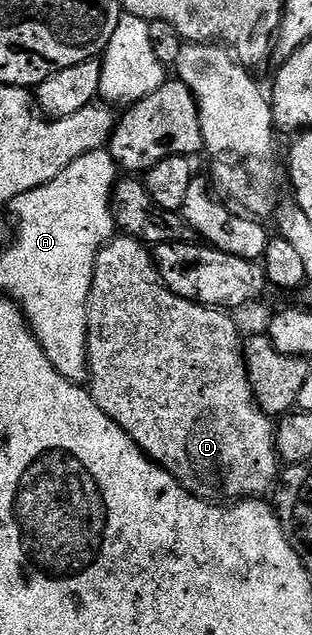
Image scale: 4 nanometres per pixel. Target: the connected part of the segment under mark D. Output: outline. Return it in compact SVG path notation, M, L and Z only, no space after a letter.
M117 234L105 244L96 255L96 265L92 271L92 289L88 299L88 378L86 387L94 402L129 438L144 451L154 463L165 468L175 480L199 500L209 502L235 502L245 498L260 498L277 483L282 471L282 461L276 455L276 424L258 406L248 377L248 367L244 365L244 340L240 328L231 320L227 311L208 308L205 304L195 304L186 298L178 298L164 285L160 270L156 267L153 253L133 236Z

